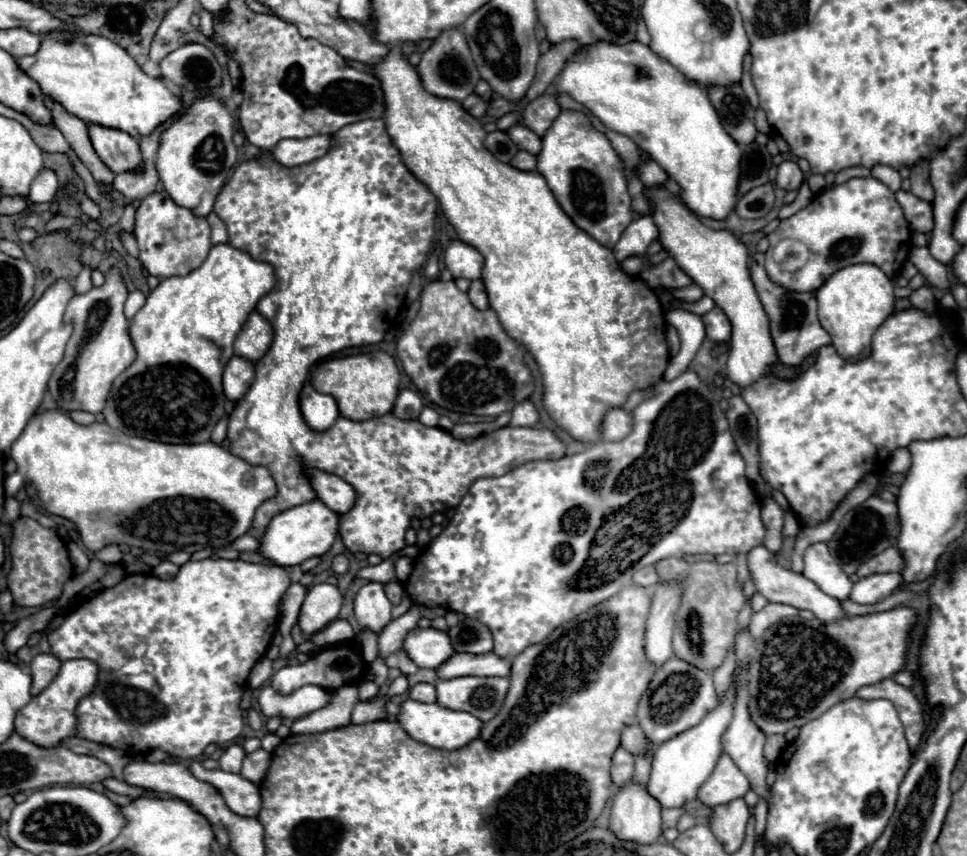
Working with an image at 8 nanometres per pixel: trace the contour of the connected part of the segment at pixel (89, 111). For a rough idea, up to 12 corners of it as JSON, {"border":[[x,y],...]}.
{"border":[[50,33],[18,65],[82,121],[150,135],[182,109],[106,37]]}

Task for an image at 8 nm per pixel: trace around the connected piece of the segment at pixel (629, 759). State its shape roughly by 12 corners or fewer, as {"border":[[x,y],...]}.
{"border":[[618,747],[612,781],[620,787],[634,775],[634,755]]}

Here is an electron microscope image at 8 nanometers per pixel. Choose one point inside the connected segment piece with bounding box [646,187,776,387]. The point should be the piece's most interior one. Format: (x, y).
(716, 260)

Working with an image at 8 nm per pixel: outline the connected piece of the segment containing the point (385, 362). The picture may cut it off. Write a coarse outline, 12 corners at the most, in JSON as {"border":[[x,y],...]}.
{"border":[[386,351],[322,361],[310,383],[342,417],[394,409],[400,371]]}

